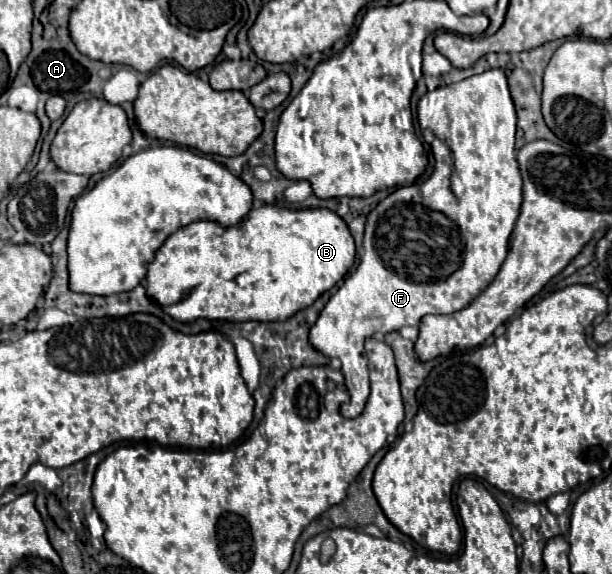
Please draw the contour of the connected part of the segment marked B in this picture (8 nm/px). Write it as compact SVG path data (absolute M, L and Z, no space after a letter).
M261 205L261 207L251 209L233 227L221 227L219 223L213 223L213 221L197 221L197 223L191 223L191 225L181 227L179 231L175 231L163 243L163 247L157 251L153 263L147 265L145 289L147 289L147 295L153 301L157 301L167 315L171 315L175 321L181 321L181 323L193 323L197 319L209 319L209 321L219 319L219 321L233 321L233 323L243 323L243 321L287 321L289 317L293 317L293 313L309 307L321 293L329 291L337 281L341 281L345 277L345 273L353 267L353 263L355 263L355 243L353 243L353 237L349 233L345 221L337 213L333 213L329 209L299 209L299 211L293 211L293 209L287 209L287 207Z

